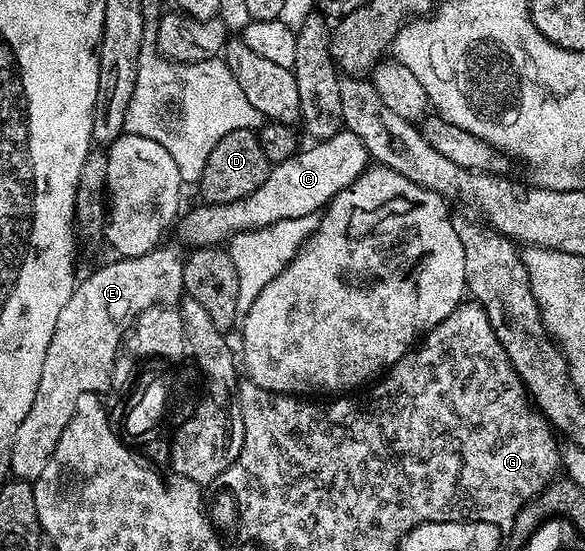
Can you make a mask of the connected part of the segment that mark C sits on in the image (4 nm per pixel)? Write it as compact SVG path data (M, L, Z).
M347 128L339 130L334 136L322 142L312 144L313 148L297 151L297 154L280 163L275 163L268 172L268 178L250 196L242 200L232 201L226 205L214 205L212 203L199 204L192 212L183 215L180 226L180 234L183 240L190 244L189 247L199 248L201 246L221 245L233 235L246 230L259 230L262 227L277 223L278 220L290 218L302 218L315 213L319 213L333 196L344 191L346 187L352 186L354 180L368 168L370 159L368 150L362 144L362 140Z

